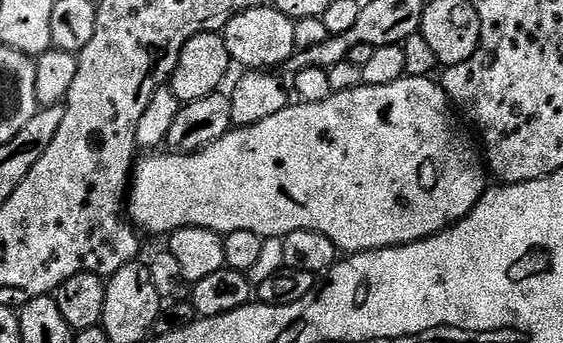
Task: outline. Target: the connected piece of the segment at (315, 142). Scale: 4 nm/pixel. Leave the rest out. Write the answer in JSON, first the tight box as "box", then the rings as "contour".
{"box":[129,77,489,253],"contour":[[[404,77],[397,81],[393,81],[389,85],[377,85],[376,87],[369,87],[366,85],[360,85],[349,89],[348,91],[336,91],[332,93],[325,101],[317,101],[316,103],[305,103],[302,101],[296,102],[294,105],[288,105],[281,109],[280,112],[274,113],[274,115],[265,117],[264,120],[257,121],[256,124],[251,124],[248,127],[240,127],[238,129],[232,129],[228,131],[225,137],[221,137],[213,145],[209,145],[204,151],[194,151],[191,155],[181,155],[178,153],[166,153],[167,155],[159,155],[163,153],[151,153],[148,159],[140,158],[136,162],[133,168],[133,182],[129,187],[129,219],[132,224],[140,232],[148,231],[151,235],[163,235],[163,237],[170,236],[172,231],[181,229],[182,227],[200,227],[201,229],[209,229],[215,231],[221,236],[228,235],[229,233],[237,233],[238,231],[244,231],[245,233],[257,233],[262,239],[278,239],[289,233],[293,233],[297,229],[313,229],[317,233],[321,233],[325,237],[329,237],[329,241],[333,241],[333,245],[338,247],[340,252],[343,253],[358,253],[360,251],[380,251],[383,247],[400,247],[406,243],[416,243],[422,239],[428,239],[433,237],[437,233],[441,233],[446,227],[451,227],[454,223],[460,223],[464,217],[469,214],[471,210],[477,205],[479,198],[489,190],[489,171],[485,166],[484,160],[481,158],[481,151],[478,146],[475,147],[471,144],[471,139],[465,132],[459,128],[460,120],[457,118],[456,112],[453,110],[452,104],[447,98],[447,94],[444,93],[442,86],[434,78],[428,77],[425,79],[413,79],[410,77]]]}

